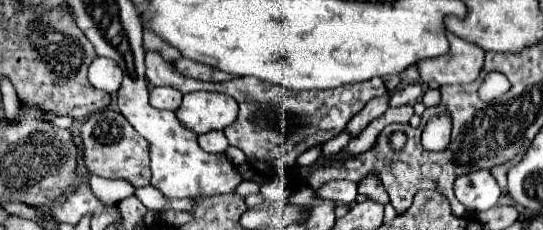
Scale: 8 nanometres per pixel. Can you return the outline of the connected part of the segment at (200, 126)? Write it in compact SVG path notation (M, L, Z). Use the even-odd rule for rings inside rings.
M195 91L183 95L181 107L175 111L179 123L193 133L203 135L209 131L223 131L237 119L237 101L225 93Z

